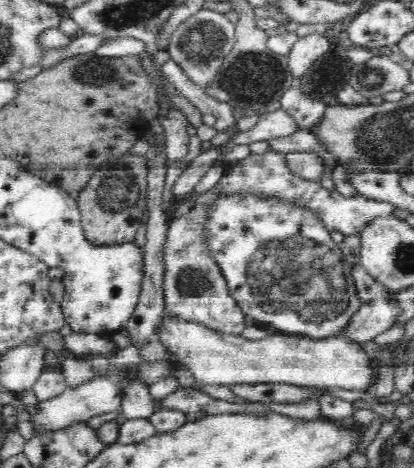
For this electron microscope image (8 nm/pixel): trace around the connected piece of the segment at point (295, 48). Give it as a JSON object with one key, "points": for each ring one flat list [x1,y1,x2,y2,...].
{"points":[[312,32,307,36,297,37,296,42,292,45,291,51,287,54,288,67,296,79,301,79,312,62,317,60,328,50,328,39,323,32]]}

